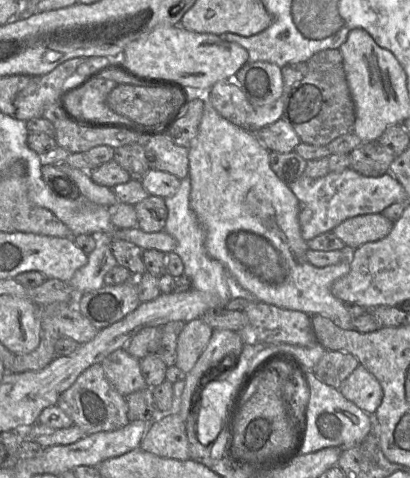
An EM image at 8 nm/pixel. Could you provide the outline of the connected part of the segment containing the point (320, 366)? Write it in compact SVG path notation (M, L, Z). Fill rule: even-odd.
M326 350L315 366L314 374L324 384L339 389L342 382L359 366L357 358L351 354Z

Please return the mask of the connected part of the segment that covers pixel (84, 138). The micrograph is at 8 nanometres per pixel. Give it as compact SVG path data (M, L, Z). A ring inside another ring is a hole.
M65 115L64 118L53 123L55 127L54 139L58 146L70 153L85 153L89 149L108 145L113 148L132 143L145 145L149 137L141 136L124 129L97 128L80 124Z

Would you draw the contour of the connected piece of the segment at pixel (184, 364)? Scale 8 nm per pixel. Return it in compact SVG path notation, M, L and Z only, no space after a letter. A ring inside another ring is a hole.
M202 317L185 323L177 340L176 366L184 373L190 372L206 349L213 333Z

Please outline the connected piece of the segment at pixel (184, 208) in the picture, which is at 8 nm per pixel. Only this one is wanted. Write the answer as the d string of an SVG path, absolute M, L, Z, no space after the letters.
M187 176L181 180L178 191L169 197L164 198L168 209L168 216L164 231L176 240L174 252L181 258L184 265L184 273L190 278L192 288L208 292L218 296L222 301L228 303L232 298L245 298L249 301L257 298L241 287L239 283L228 274L224 265L211 258L205 249L205 233L195 213L190 207L191 180Z

